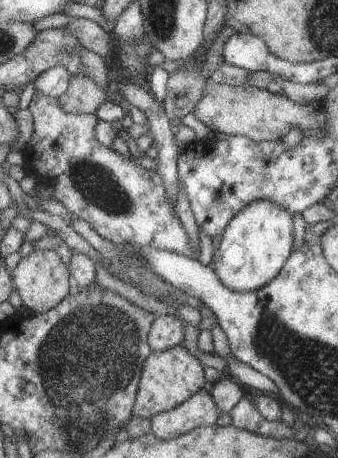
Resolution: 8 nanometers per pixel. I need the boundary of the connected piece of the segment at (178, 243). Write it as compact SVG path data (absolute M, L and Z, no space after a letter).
M35 89L32 93L30 102L27 103L26 108L32 115L33 128L29 143L24 149L22 149L25 162L29 165L28 172L30 172L30 175L36 180L37 184L42 184L42 186L47 189L48 193L54 200L62 204L66 212L70 212L72 216L76 216L76 218L84 220L84 223L88 224L88 226L92 228L92 230L96 232L101 238L104 238L113 244L124 244L124 242L128 242L128 244L136 244L137 246L152 246L153 248L158 248L159 250L176 252L176 254L182 254L187 258L197 260L200 250L199 248L192 248L192 246L190 246L190 240L188 240L188 236L186 236L186 232L184 232L184 228L182 228L180 220L178 220L178 218L175 216L173 204L168 202L168 198L166 198L166 194L164 194L162 178L160 178L160 176L158 176L155 171L145 170L144 168L140 168L140 166L136 166L136 164L130 160L130 157L122 157L120 154L114 152L112 148L100 145L94 136L94 126L98 122L96 116L63 112L62 108L60 108L58 105L58 100L56 98L45 96L42 94L42 92L38 92L38 90Z

